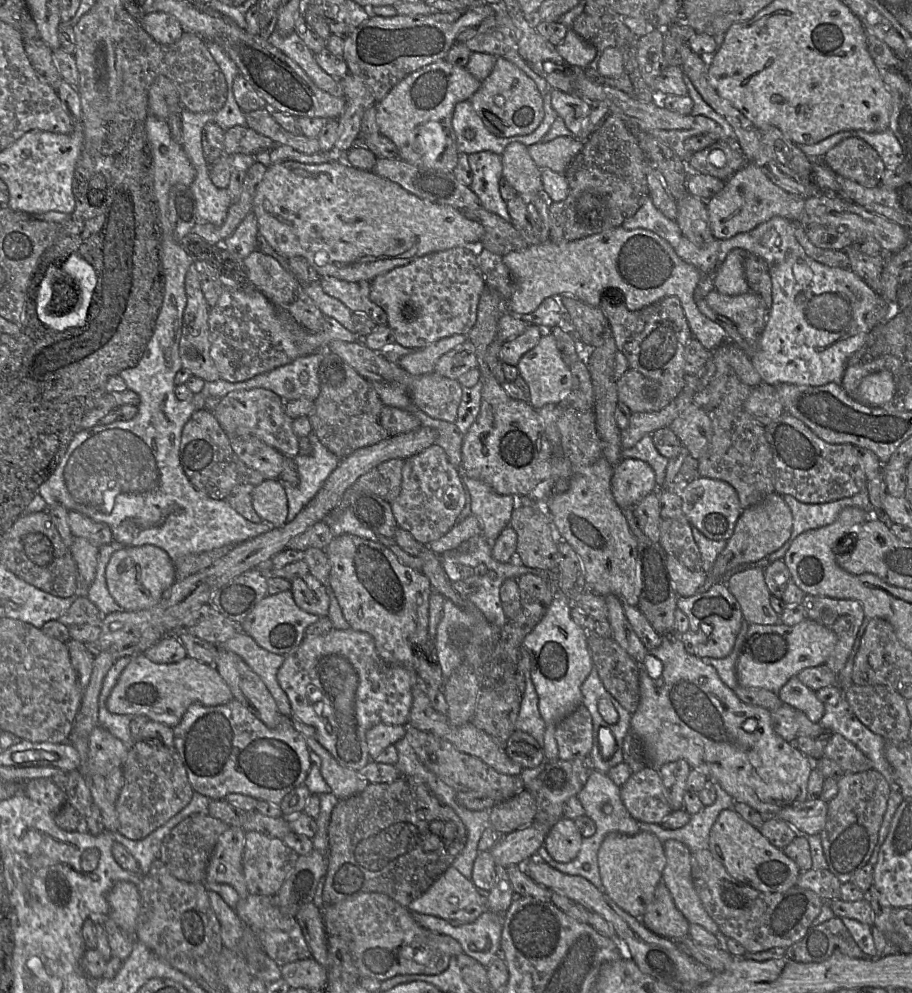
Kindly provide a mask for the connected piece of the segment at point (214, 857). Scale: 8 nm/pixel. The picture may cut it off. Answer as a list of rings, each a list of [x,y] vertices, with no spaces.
[[[229,827],[225,830],[216,843],[215,849],[209,860],[204,881],[207,883],[228,884],[232,886],[239,898],[245,898],[248,892],[242,866],[245,832],[238,827]]]

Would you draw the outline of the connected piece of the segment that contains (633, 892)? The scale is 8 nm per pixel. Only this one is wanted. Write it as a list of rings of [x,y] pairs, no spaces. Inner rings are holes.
[[[650,832],[633,835],[610,833],[598,851],[598,867],[604,893],[619,908],[638,919],[654,897],[665,863],[663,843]]]

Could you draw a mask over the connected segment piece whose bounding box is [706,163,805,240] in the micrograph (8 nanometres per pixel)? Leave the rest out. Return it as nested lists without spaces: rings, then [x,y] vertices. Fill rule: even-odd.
[[[747,163],[725,182],[724,188],[710,198],[706,205],[713,237],[717,240],[728,240],[737,234],[754,229],[775,216],[799,222],[805,209],[805,200],[784,191],[759,167]]]

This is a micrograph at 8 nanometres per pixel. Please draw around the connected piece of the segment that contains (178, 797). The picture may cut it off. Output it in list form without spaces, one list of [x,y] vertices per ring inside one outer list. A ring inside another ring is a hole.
[[[134,739],[127,745],[127,757],[122,764],[124,784],[115,807],[119,820],[118,833],[131,840],[142,840],[181,811],[191,800],[192,789],[177,750],[166,747],[157,739]]]

